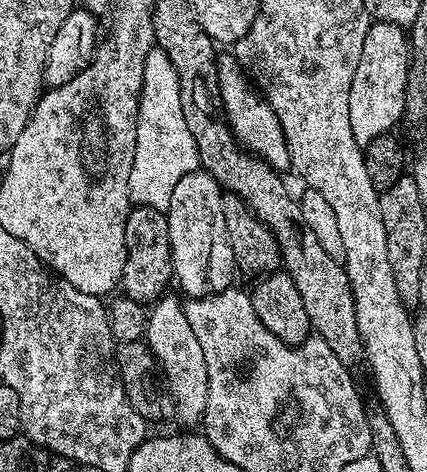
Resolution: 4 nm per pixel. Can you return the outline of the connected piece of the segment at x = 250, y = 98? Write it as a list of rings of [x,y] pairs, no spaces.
[[[234,55],[220,56],[215,62],[213,77],[219,80],[217,101],[223,104],[222,116],[229,126],[230,132],[235,134],[235,140],[247,150],[261,158],[274,169],[287,171],[291,169],[291,152],[283,134],[281,123],[273,111],[273,107],[266,97],[255,88],[255,82],[247,76],[246,71]]]

